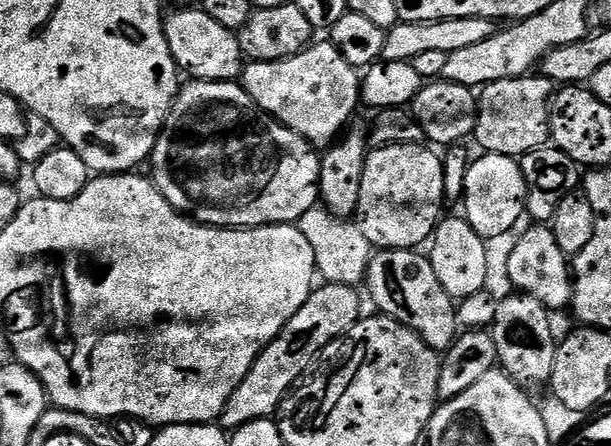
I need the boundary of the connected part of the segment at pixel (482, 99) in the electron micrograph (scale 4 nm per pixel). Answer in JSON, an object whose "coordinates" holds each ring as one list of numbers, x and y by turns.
{"coordinates":[[541,74,485,85,477,97,478,114,472,133,473,139,478,139,481,151,521,158,543,147,550,140,550,101,554,99,555,91,555,84]]}

